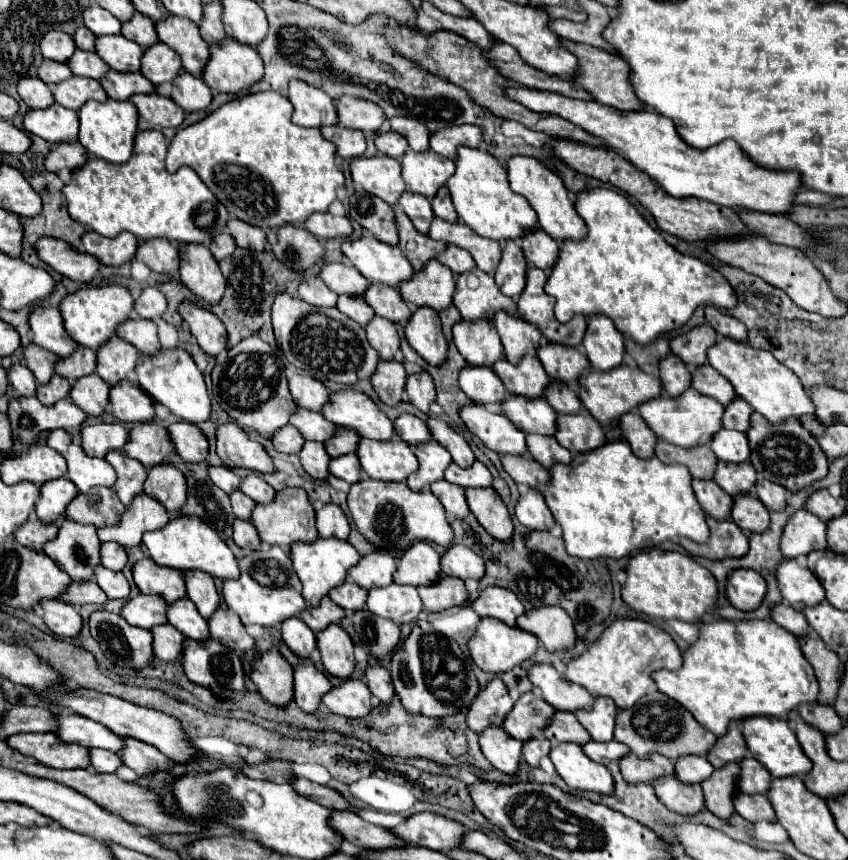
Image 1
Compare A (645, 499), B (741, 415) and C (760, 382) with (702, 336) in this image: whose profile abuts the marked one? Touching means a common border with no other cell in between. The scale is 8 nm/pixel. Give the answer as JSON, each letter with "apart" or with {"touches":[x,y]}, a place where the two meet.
{"A":"apart","B":"apart","C":{"touches":[710,347]}}

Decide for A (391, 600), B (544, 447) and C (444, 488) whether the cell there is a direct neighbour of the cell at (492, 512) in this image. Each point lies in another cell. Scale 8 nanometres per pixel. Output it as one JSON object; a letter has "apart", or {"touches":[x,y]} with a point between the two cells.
{"A":"apart","B":"apart","C":{"touches":[466,502]}}

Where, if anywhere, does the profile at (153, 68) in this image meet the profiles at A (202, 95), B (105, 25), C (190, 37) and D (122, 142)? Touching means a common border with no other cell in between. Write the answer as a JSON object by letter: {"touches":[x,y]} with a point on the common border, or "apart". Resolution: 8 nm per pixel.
{"A":{"touches":[177,75]},"B":"apart","C":{"touches":[174,51]},"D":"apart"}

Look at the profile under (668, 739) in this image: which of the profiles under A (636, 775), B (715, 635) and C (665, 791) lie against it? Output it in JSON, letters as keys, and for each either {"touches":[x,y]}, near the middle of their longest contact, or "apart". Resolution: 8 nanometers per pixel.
{"A":{"touches":[651,754]},"B":{"touches":[688,711]},"C":"apart"}

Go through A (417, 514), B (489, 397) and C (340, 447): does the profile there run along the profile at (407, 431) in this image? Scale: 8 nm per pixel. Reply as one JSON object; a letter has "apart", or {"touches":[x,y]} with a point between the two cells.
{"A":"apart","B":"apart","C":"apart"}

